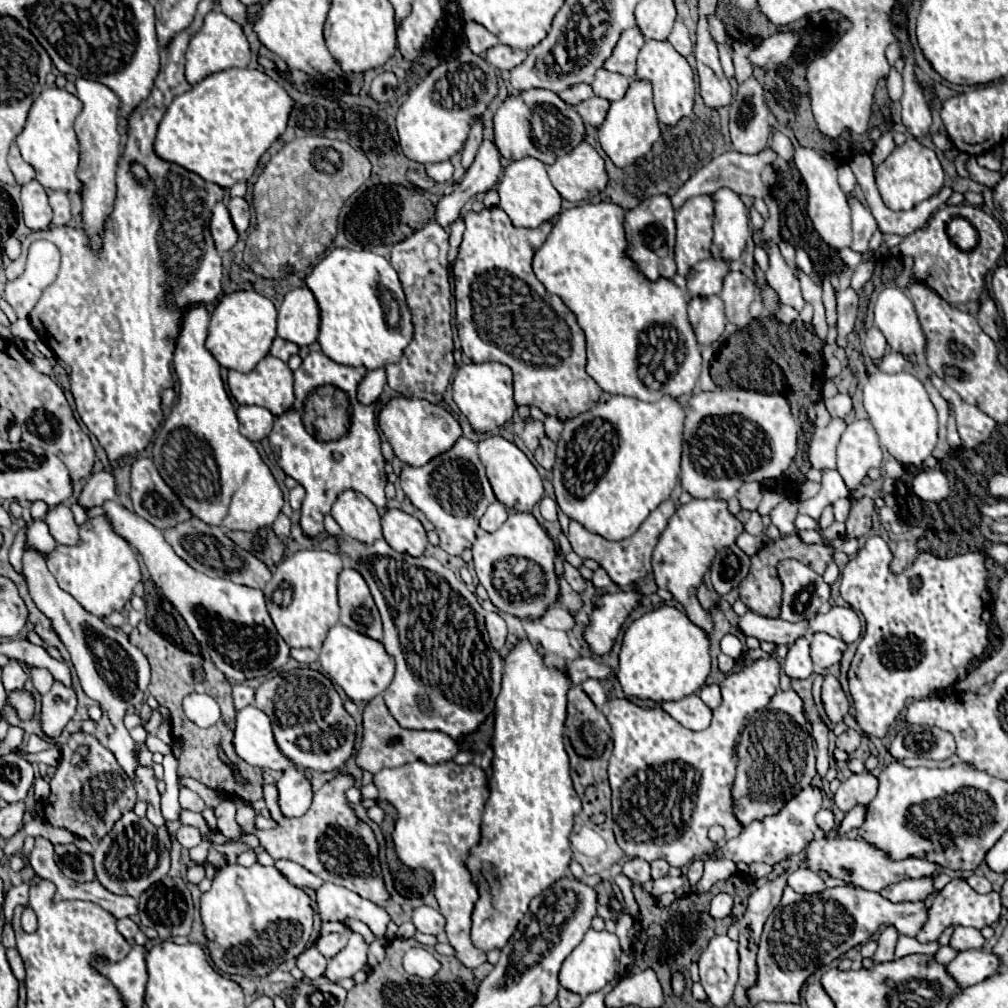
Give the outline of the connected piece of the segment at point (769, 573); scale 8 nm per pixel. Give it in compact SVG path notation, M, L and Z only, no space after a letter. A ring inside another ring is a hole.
M793 533L787 537L781 537L773 541L771 545L765 545L757 555L751 557L751 569L749 575L739 583L739 599L755 613L763 617L779 617L779 601L781 601L781 581L777 575L777 563L783 559L809 559L803 563L809 563L809 567L823 575L827 569L827 563L833 559L833 547L821 547L821 545L805 545L801 539Z

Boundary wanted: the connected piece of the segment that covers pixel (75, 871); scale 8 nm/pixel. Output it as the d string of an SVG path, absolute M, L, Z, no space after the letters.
M73 843L69 845L55 845L55 863L59 869L77 883L87 883L95 879L93 859L89 853L79 851Z

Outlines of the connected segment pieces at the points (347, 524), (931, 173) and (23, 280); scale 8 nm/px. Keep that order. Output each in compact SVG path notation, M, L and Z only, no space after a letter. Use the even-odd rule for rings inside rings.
M343 491L337 497L331 515L341 525L345 537L357 539L365 545L371 545L383 537L379 511L365 495L359 495L357 491Z
M907 137L907 141L903 145L895 145L891 155L875 169L875 179L883 203L893 211L903 211L903 209L911 209L915 203L921 203L937 195L937 191L941 189L943 169L933 149L921 145L913 137Z
M35 241L29 247L29 259L25 273L9 281L3 299L15 309L19 319L25 319L35 303L39 301L43 289L55 281L59 271L59 249L51 241Z

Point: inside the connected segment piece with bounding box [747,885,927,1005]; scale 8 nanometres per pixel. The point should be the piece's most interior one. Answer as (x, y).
(803, 934)

